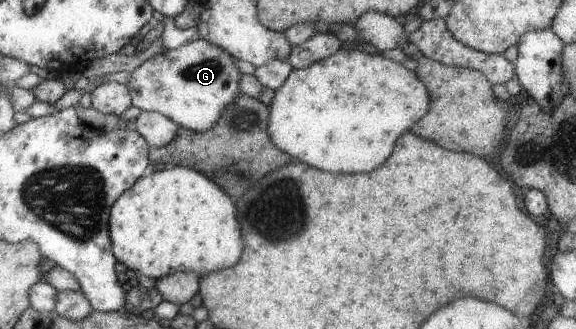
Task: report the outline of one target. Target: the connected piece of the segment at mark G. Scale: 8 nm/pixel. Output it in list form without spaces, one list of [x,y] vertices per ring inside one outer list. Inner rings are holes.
[[[198,38],[175,49],[166,48],[143,62],[130,73],[127,85],[133,106],[143,111],[162,113],[185,130],[204,132],[215,125],[224,107],[240,95],[238,75],[230,54]]]

